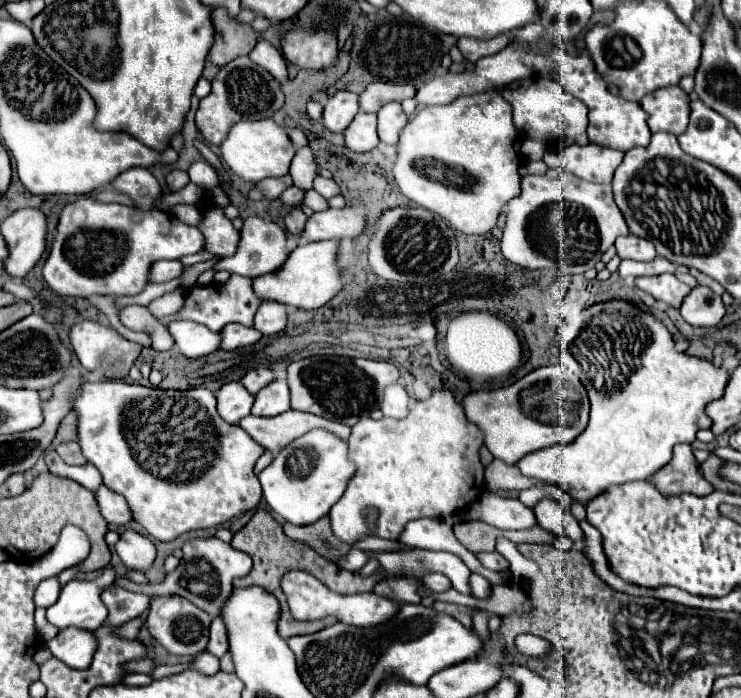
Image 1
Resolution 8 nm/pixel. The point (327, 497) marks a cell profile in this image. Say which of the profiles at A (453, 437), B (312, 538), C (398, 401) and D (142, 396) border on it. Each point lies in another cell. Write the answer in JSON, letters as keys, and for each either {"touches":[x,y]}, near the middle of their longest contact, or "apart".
{"A":{"touches":[349,480]},"B":{"touches":[306,524]},"C":"apart","D":{"touches":[260,485]}}

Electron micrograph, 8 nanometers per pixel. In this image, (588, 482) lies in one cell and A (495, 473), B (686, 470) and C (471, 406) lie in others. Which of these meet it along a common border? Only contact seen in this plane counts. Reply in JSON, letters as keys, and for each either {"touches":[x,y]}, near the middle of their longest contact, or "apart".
{"A":{"touches":[526,475]},"B":{"touches":[669,460]},"C":{"touches":[576,435]}}

